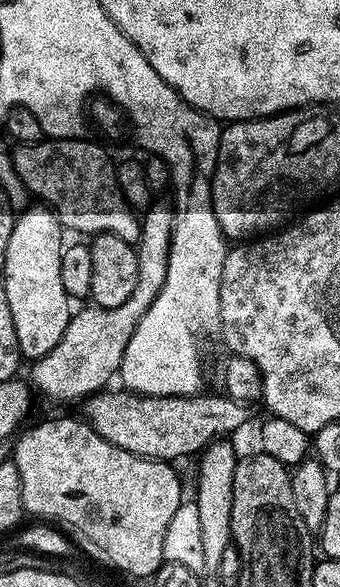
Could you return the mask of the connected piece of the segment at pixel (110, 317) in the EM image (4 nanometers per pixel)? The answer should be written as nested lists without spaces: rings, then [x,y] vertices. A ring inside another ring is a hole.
[[[153,202],[150,207],[143,209],[140,240],[134,245],[138,258],[138,286],[134,286],[130,298],[126,298],[122,306],[84,306],[88,308],[82,309],[81,312],[80,309],[73,311],[66,326],[66,334],[62,334],[58,346],[54,346],[50,354],[31,365],[30,384],[39,395],[41,392],[48,400],[80,402],[111,385],[108,383],[119,373],[122,354],[138,322],[142,322],[142,314],[150,310],[150,302],[158,298],[158,290],[162,290],[162,282],[166,282],[166,266],[175,225],[176,213],[171,203]]]

